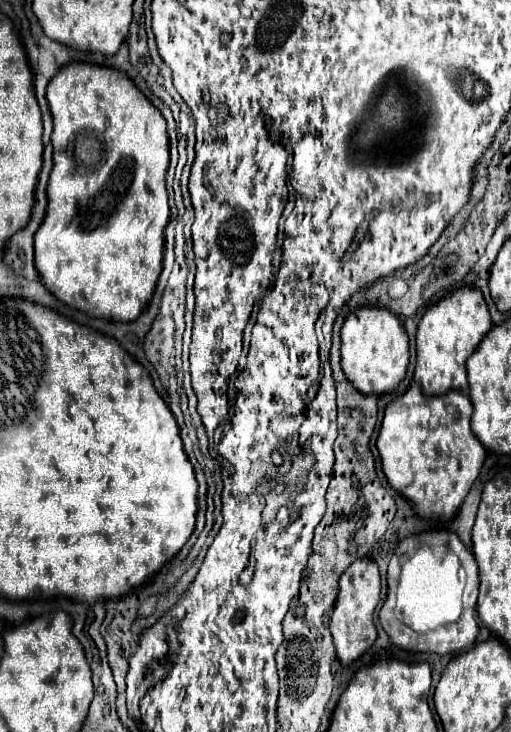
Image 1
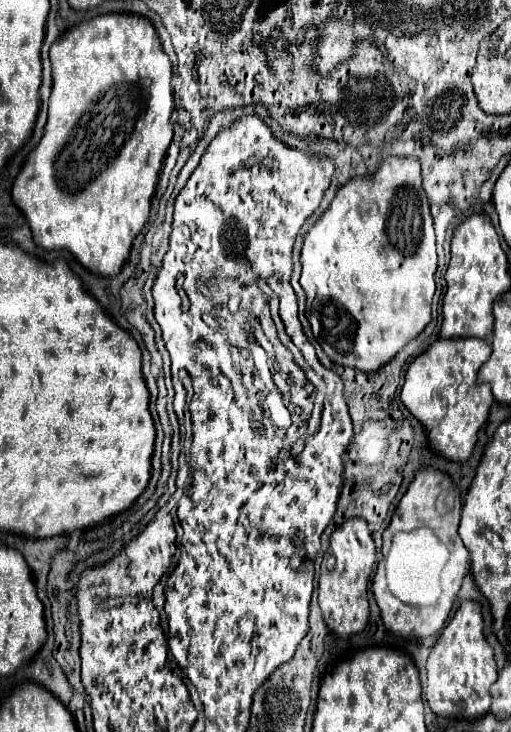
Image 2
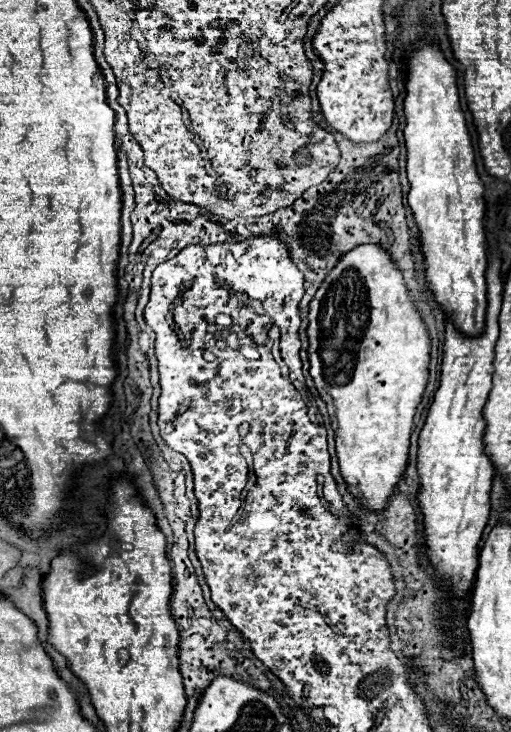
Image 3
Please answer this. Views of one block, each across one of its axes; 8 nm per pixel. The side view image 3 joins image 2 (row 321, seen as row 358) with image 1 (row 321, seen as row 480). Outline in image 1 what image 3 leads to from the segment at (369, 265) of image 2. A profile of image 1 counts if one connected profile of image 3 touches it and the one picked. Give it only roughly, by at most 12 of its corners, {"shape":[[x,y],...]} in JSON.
{"shape":[[362,306],[342,326],[342,370],[388,394],[408,368],[396,314]]}

